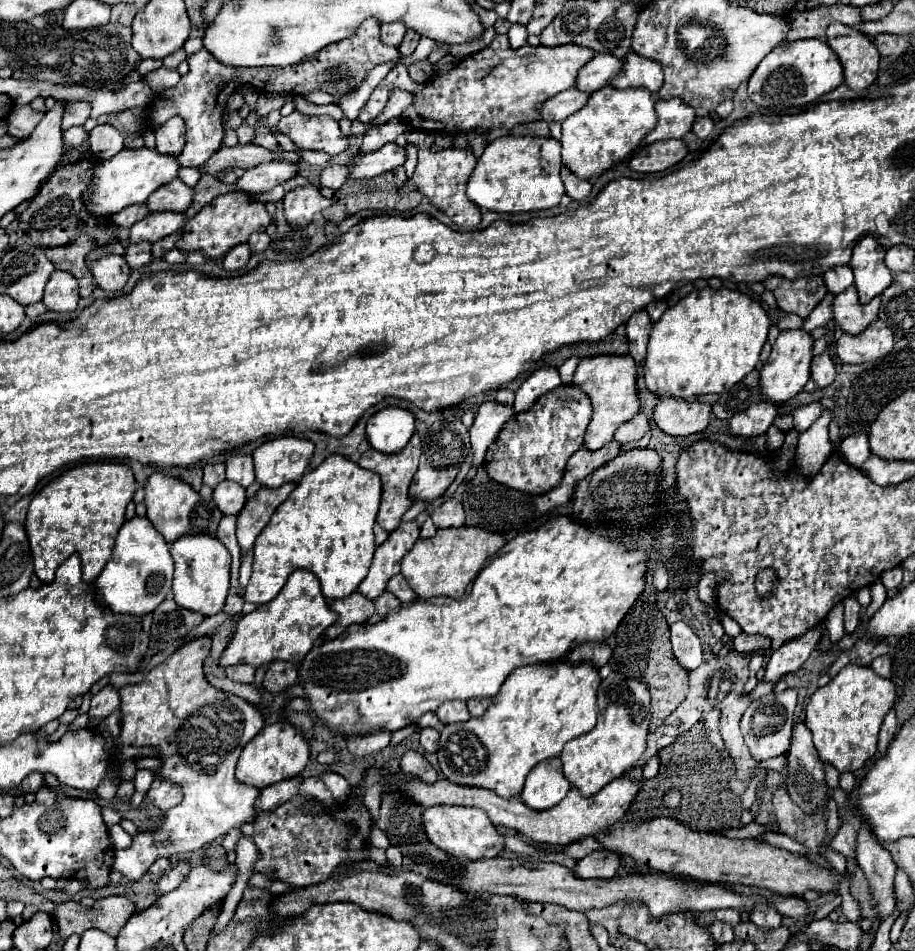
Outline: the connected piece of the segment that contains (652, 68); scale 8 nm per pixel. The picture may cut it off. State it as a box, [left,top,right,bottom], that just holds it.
[610,52,662,96]

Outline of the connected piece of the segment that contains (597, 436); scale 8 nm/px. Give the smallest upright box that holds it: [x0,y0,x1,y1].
[572,354,640,450]

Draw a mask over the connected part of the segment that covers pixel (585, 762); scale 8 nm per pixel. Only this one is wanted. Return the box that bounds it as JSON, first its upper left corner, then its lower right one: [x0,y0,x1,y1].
[562,672,650,796]

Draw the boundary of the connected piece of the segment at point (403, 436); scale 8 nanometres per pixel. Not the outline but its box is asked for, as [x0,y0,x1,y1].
[366,408,414,452]

